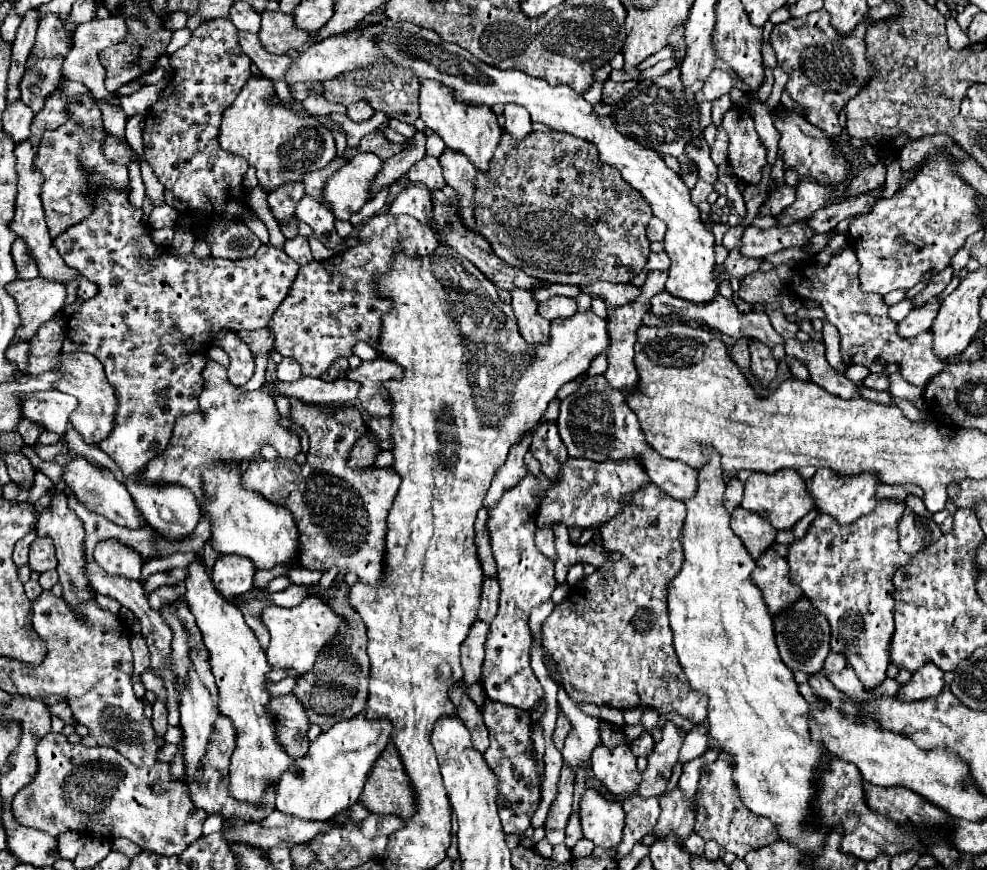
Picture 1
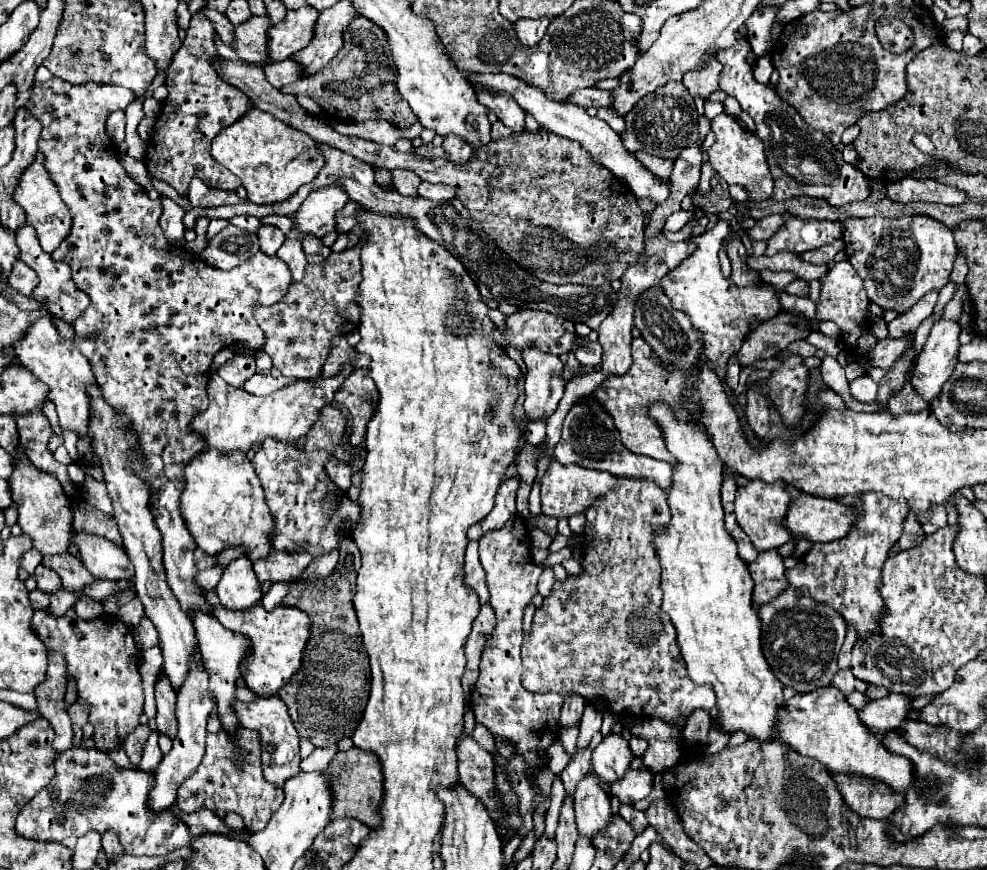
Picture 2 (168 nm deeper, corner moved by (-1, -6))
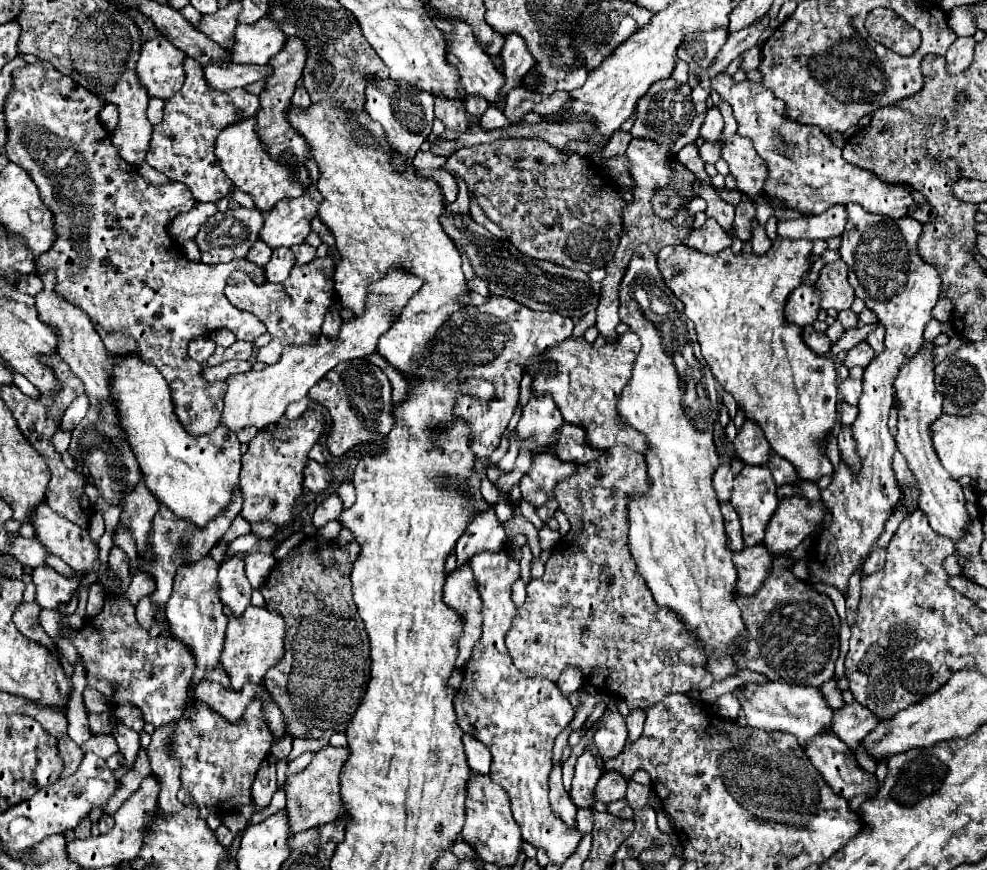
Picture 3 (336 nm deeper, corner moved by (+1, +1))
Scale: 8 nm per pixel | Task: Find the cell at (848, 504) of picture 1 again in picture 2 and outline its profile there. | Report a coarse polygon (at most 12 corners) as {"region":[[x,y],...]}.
{"region":[[799,493],[785,527],[793,539],[843,539],[855,507]]}

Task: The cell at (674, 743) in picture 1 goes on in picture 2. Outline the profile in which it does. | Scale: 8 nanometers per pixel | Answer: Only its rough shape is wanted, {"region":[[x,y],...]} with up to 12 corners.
{"region":[[629,769],[609,793],[633,803],[651,793],[655,773]]}

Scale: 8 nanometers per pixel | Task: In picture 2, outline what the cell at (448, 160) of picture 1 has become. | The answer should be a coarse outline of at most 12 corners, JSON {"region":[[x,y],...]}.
{"region":[[455,135],[443,149],[451,163],[467,163],[473,149]]}

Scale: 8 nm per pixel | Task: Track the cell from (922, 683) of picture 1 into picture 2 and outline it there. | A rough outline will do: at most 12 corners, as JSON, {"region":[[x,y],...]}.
{"region":[[889,693],[859,709],[873,733],[899,729],[913,699]]}

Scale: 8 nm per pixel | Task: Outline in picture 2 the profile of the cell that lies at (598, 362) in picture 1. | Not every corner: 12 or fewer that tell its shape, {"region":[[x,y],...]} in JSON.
{"region":[[597,341],[575,349],[577,357],[591,371],[601,365],[603,349]]}

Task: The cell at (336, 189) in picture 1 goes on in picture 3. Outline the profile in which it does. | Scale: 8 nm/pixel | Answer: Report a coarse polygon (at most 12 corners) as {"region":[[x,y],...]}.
{"region":[[313,186],[267,214],[259,240],[271,250],[301,244],[321,194]]}

